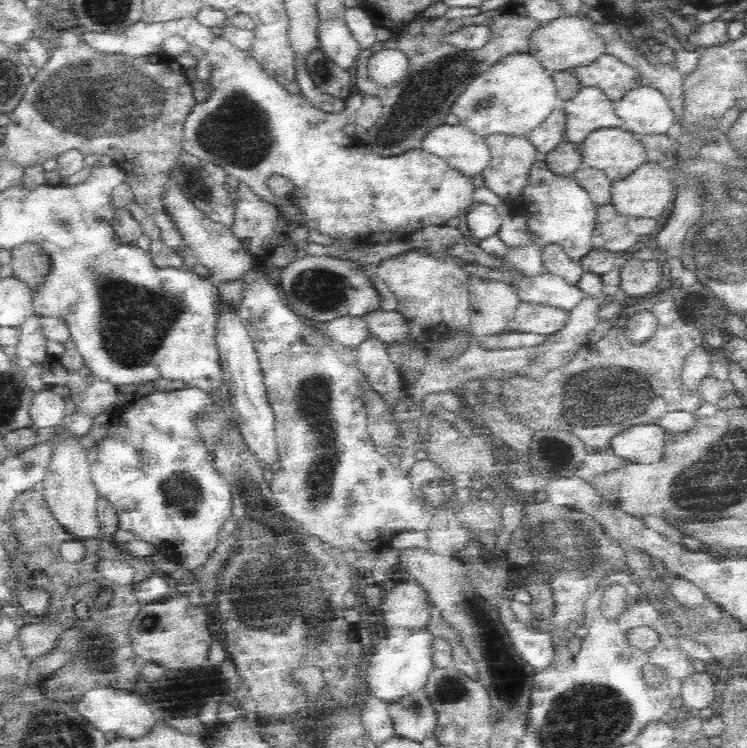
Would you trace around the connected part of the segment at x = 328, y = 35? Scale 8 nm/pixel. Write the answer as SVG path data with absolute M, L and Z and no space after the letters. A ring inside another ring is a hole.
M343 18L321 23L318 47L340 68L353 71L360 47Z

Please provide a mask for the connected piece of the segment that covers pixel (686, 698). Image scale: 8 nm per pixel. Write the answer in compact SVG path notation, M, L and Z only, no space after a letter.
M709 670L694 671L688 675L681 686L680 696L683 699L683 709L689 711L702 710L710 706L715 700L715 684L709 674Z

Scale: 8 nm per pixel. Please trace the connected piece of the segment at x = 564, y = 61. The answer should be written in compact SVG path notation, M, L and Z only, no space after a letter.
M563 15L555 20L541 24L530 35L528 52L534 55L540 65L549 73L553 71L573 70L578 66L592 64L606 50L606 43L600 33L592 27L590 21L576 16Z

